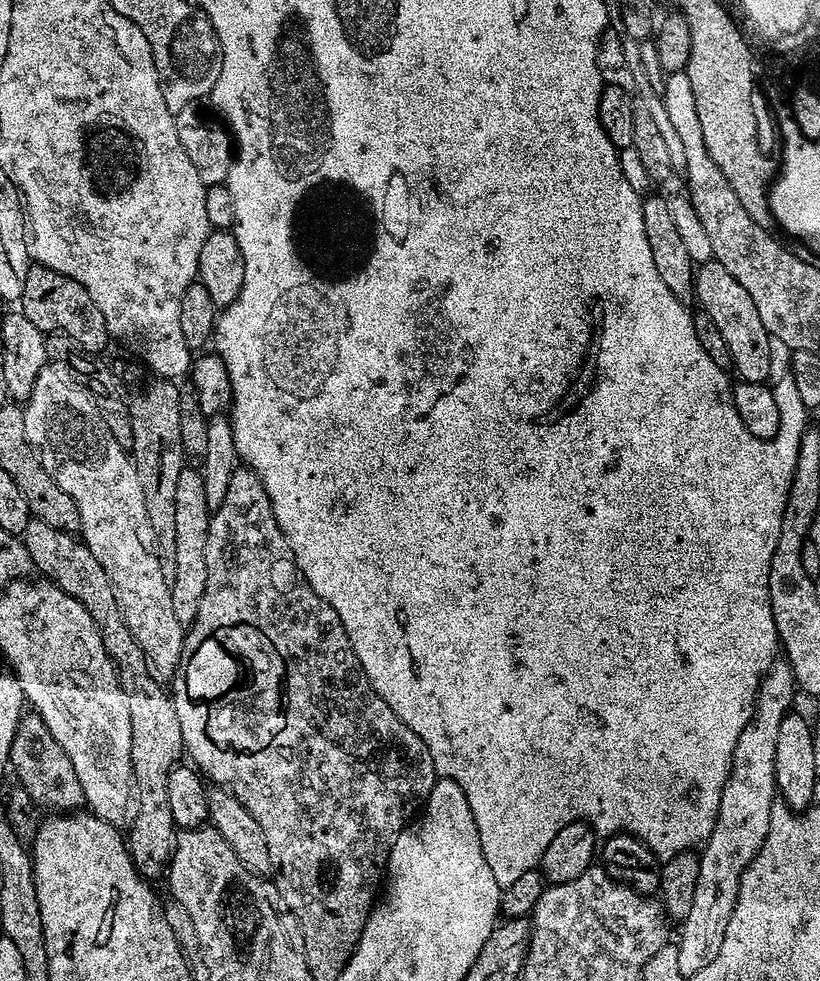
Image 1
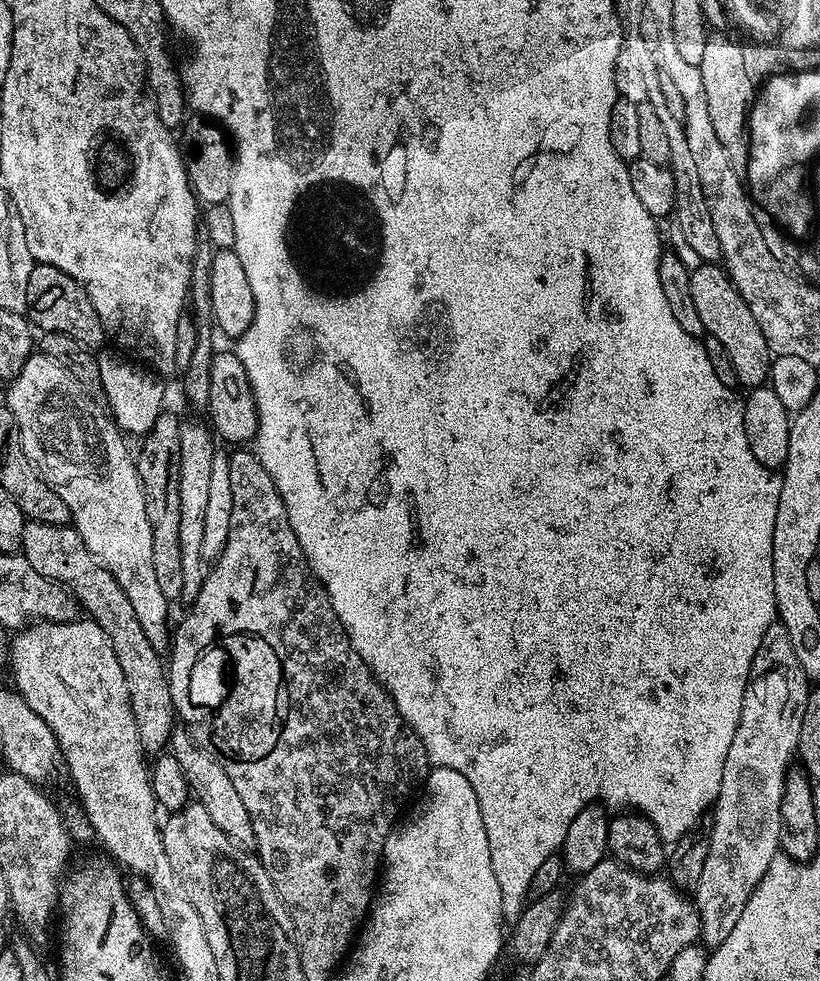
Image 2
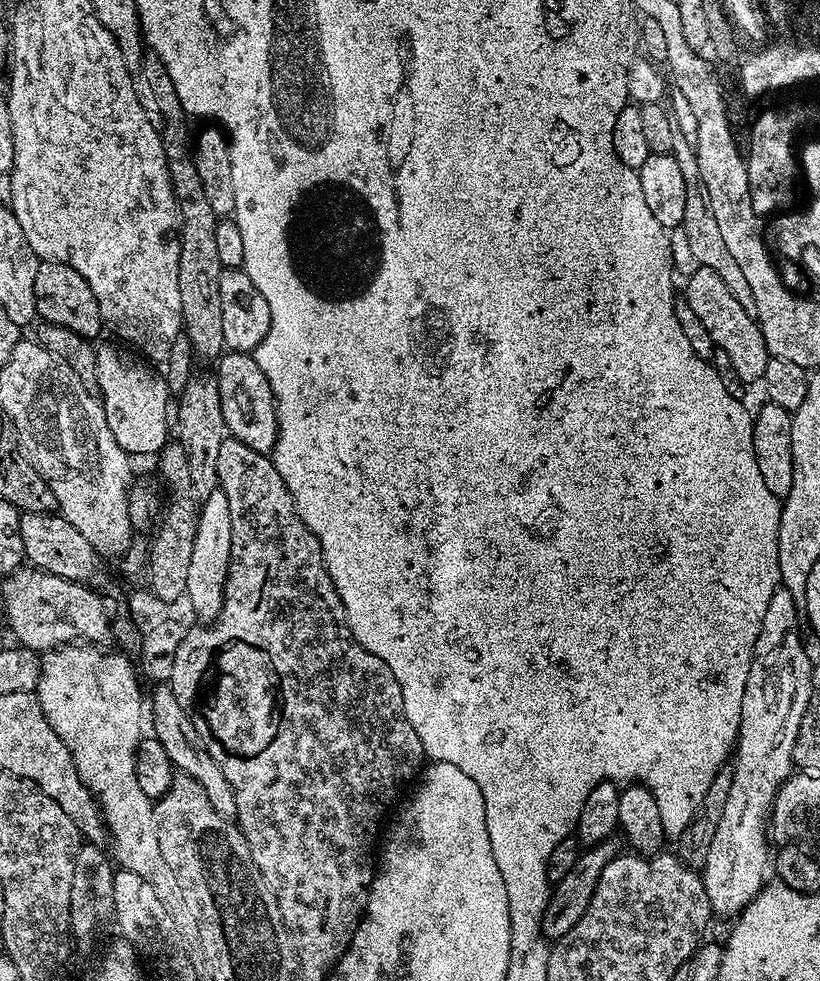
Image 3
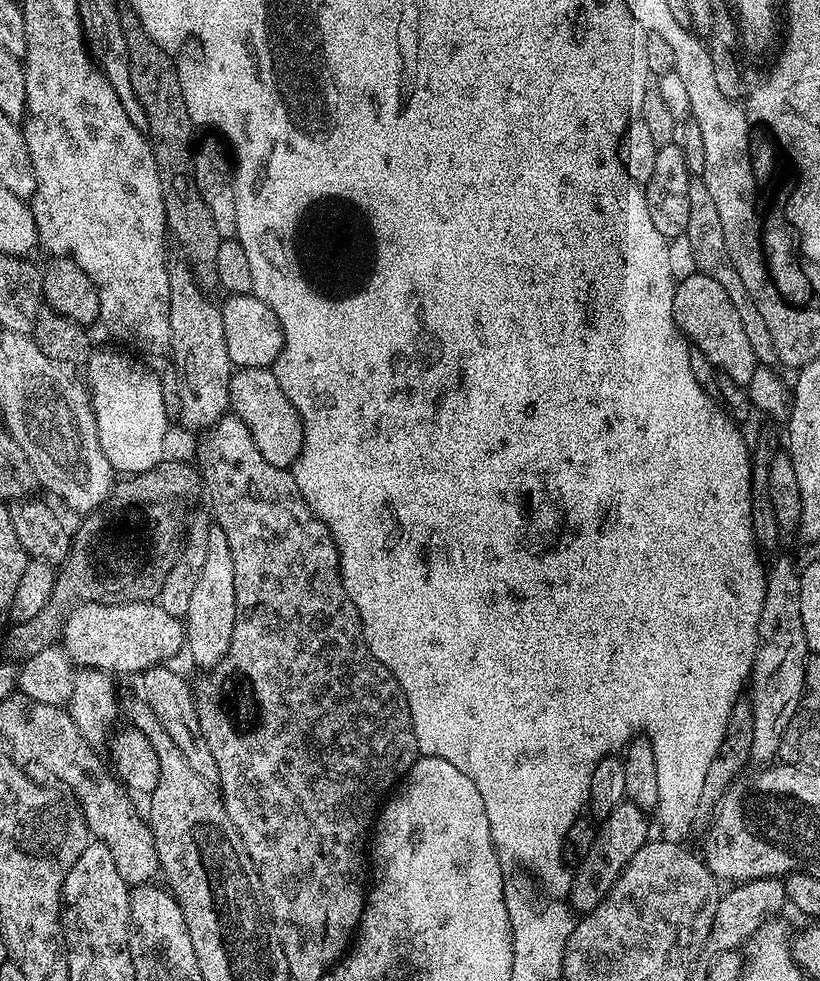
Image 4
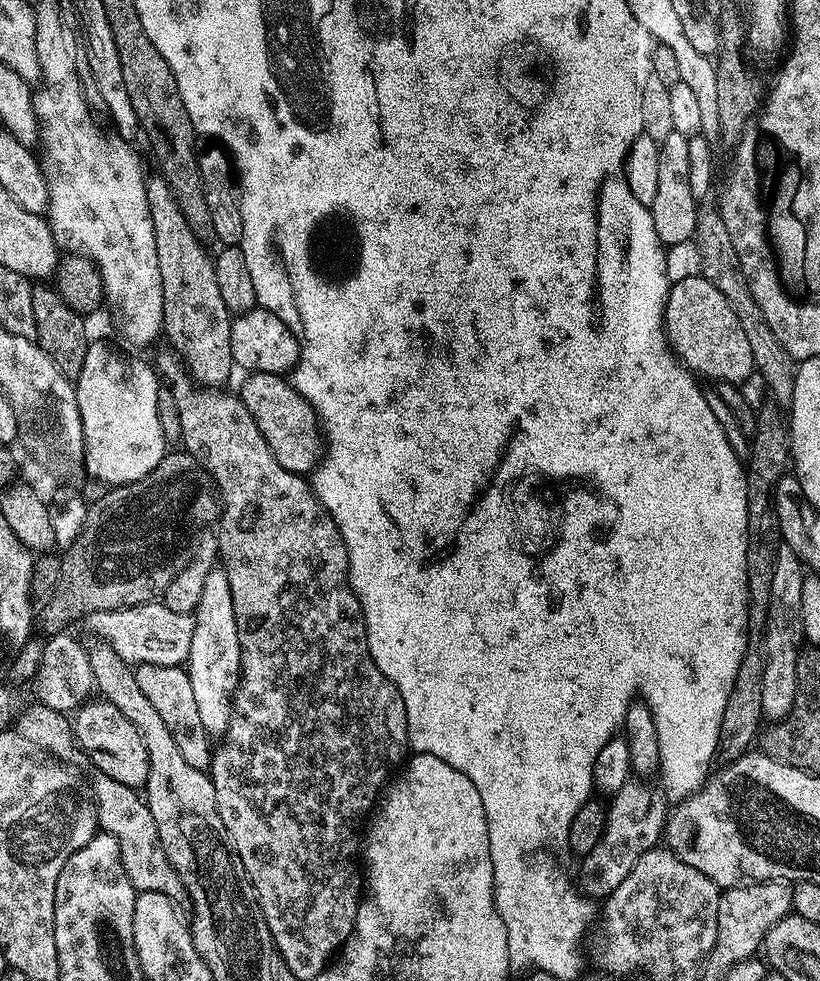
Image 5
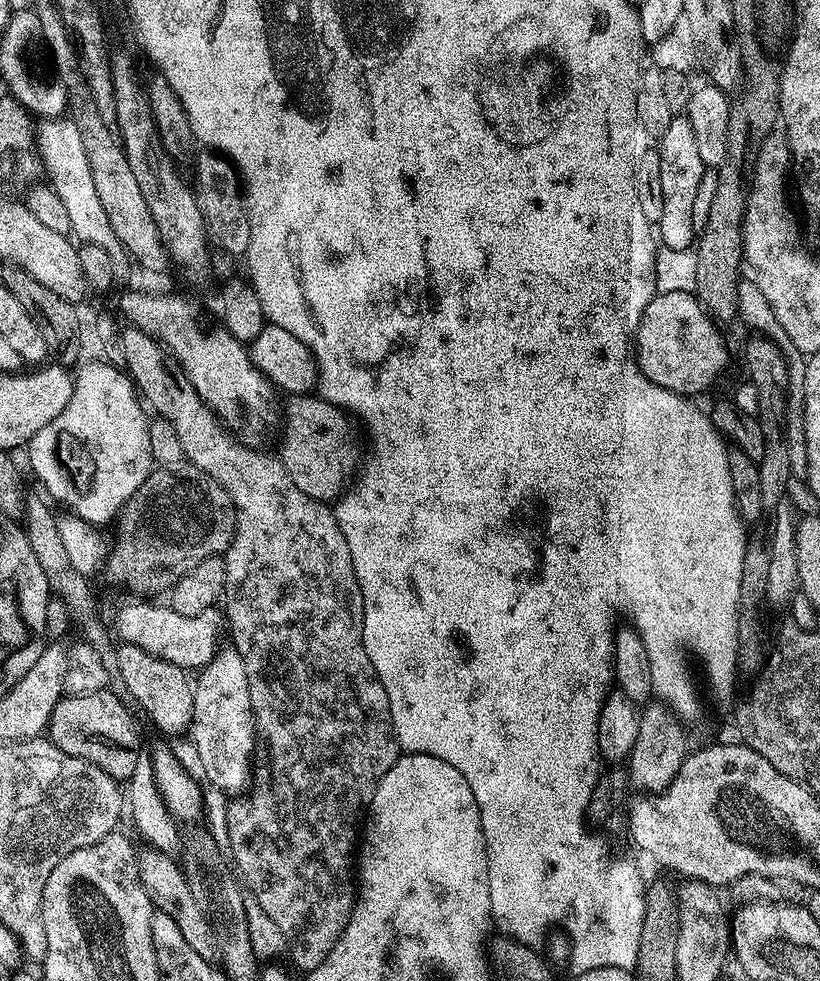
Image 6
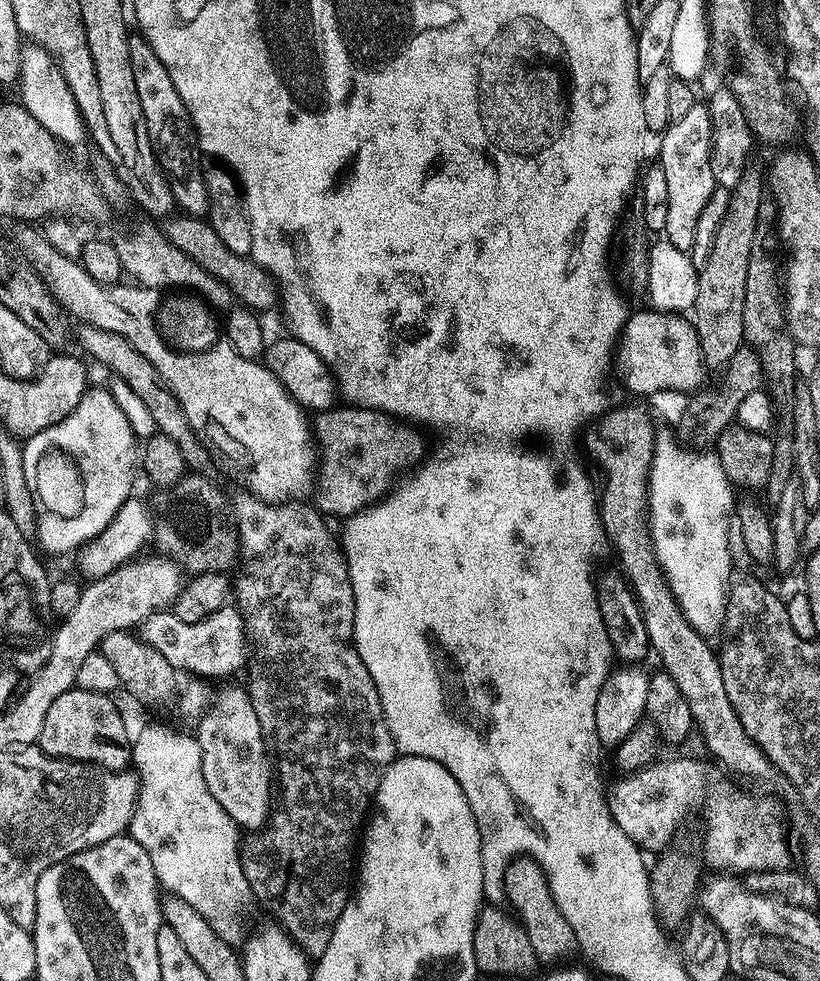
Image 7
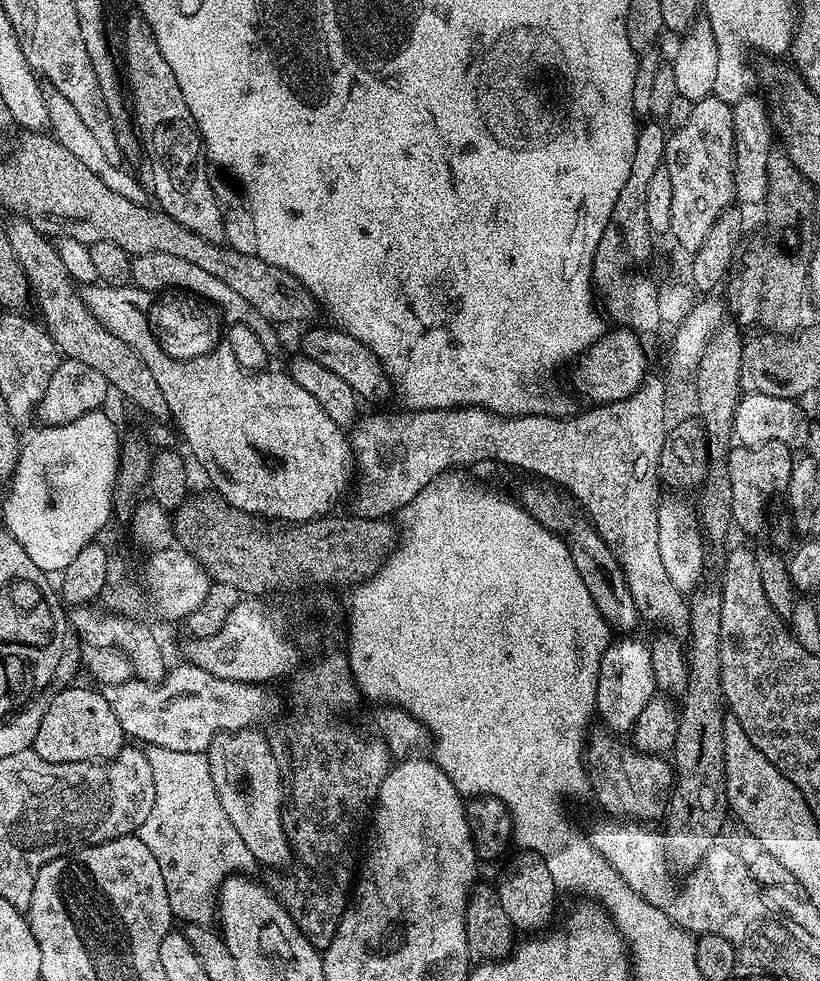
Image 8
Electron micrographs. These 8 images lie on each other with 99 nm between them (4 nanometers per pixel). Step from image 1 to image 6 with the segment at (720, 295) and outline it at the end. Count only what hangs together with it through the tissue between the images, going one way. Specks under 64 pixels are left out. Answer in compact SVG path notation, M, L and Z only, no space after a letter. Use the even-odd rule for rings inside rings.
M657 292L646 306L634 341L644 376L680 396L696 398L723 374L728 364L728 344L719 327L693 293Z

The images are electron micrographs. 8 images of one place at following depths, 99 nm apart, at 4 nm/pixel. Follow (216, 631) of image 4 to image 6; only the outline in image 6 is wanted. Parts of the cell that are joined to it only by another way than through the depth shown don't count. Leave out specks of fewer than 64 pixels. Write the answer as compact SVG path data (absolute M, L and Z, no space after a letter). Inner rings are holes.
M221 647L210 663L199 669L194 684L194 718L190 737L196 743L196 756L200 759L200 768L205 776L203 779L208 779L214 787L224 792L236 794L249 783L254 768L252 751L255 748L257 751L258 737L256 719L252 717L248 671L244 659L236 647L227 647Z

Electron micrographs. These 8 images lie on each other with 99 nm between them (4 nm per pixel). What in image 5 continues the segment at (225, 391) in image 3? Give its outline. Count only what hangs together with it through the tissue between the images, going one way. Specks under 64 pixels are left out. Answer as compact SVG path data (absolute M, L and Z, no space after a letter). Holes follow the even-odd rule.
M254 372L243 378L244 385L238 389L238 395L246 410L250 410L250 418L258 422L258 430L262 430L262 438L266 438L266 446L270 446L270 454L274 454L286 470L297 474L315 472L326 451L326 439L310 402L306 402L306 398L302 398L302 394L298 394L296 387L284 376Z

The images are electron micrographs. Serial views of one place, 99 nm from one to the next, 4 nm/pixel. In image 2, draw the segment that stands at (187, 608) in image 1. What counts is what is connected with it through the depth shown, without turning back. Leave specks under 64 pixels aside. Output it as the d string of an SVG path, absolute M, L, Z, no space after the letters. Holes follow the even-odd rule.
M185 419L180 425L180 469L178 470L178 550L182 550L182 590L180 600L191 602L198 598L204 585L206 562L202 558L202 533L206 526L209 475L212 455L218 445L212 441L214 432L207 423Z

